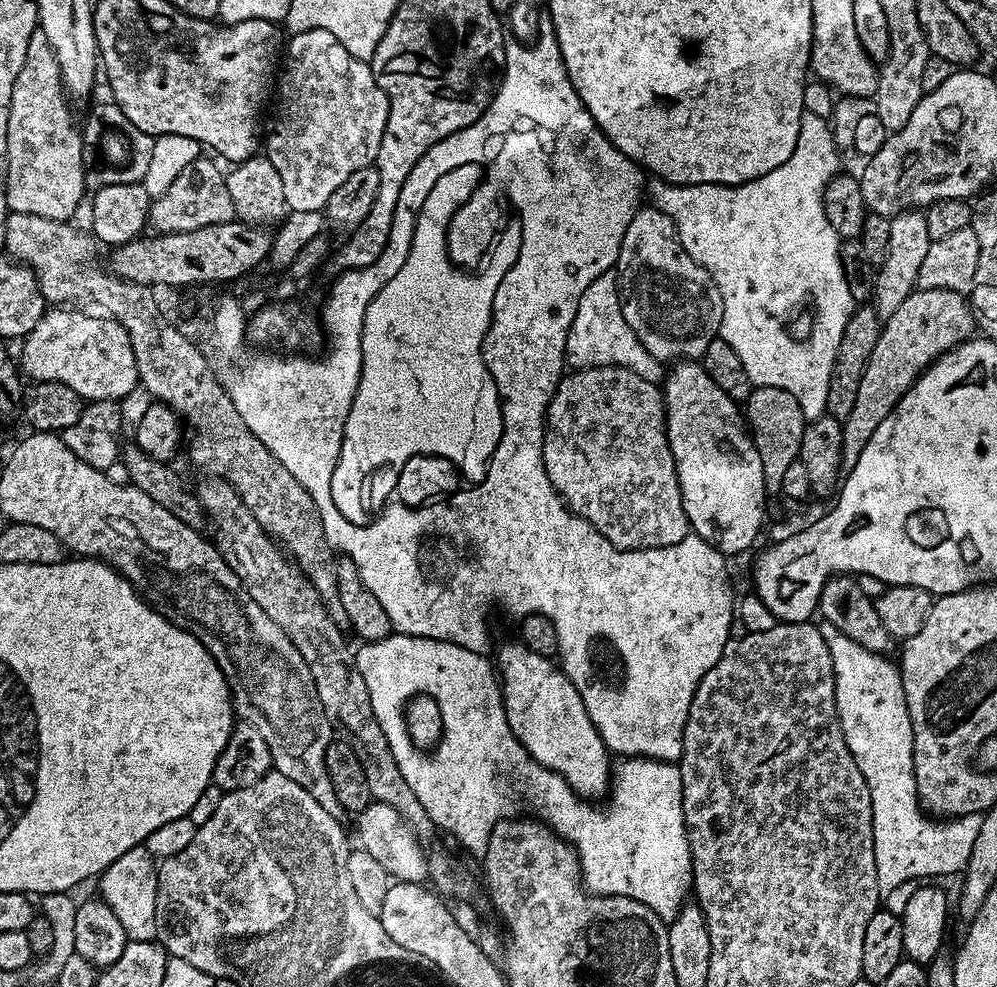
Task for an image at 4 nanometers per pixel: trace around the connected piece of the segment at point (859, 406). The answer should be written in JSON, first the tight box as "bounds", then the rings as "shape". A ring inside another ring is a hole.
{"bounds":[842,289,977,469],"shape":[[[919,289],[911,292],[906,302],[902,302],[902,306],[898,306],[898,310],[894,310],[894,314],[890,314],[890,318],[883,321],[878,342],[874,342],[874,350],[870,350],[866,370],[862,370],[862,382],[858,382],[858,398],[851,407],[850,416],[842,421],[842,458],[845,469],[854,467],[858,458],[862,458],[862,450],[866,450],[870,438],[874,438],[874,430],[882,426],[882,422],[892,413],[898,401],[909,392],[920,373],[925,372],[943,352],[973,339],[977,328],[977,318],[973,315],[971,303],[966,296],[946,289]]]}

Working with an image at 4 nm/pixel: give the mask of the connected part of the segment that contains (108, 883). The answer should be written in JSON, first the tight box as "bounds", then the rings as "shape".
{"bounds":[98,846,158,940],"shape":[[[141,846],[126,850],[118,862],[114,862],[98,877],[100,883],[99,899],[103,900],[114,914],[118,914],[118,922],[122,922],[122,930],[129,940],[156,940],[156,903],[158,902],[158,882],[156,870],[158,861]]]}

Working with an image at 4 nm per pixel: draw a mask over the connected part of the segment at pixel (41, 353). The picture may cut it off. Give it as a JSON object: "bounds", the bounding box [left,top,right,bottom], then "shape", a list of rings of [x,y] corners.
{"bounds":[18,306,140,402],"shape":[[[52,306],[45,311],[38,326],[34,326],[34,330],[30,330],[30,334],[23,337],[20,346],[18,364],[23,375],[27,379],[29,376],[29,381],[62,382],[70,386],[70,390],[83,396],[85,401],[115,400],[120,402],[123,401],[123,396],[130,395],[135,388],[138,388],[140,374],[136,369],[136,355],[132,349],[131,338],[128,336],[128,331],[117,320],[91,316],[89,312],[73,310],[68,306]]]}

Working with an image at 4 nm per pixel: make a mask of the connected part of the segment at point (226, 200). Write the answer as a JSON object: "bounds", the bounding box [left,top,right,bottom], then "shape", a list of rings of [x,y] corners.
{"bounds":[147,154,236,233],"shape":[[[201,154],[194,162],[187,164],[178,174],[178,178],[170,182],[170,190],[151,201],[147,223],[152,228],[156,227],[153,229],[157,233],[202,230],[202,226],[225,224],[236,219],[234,202],[224,181],[225,173],[220,172],[221,165],[215,159],[207,160],[206,156]]]}

